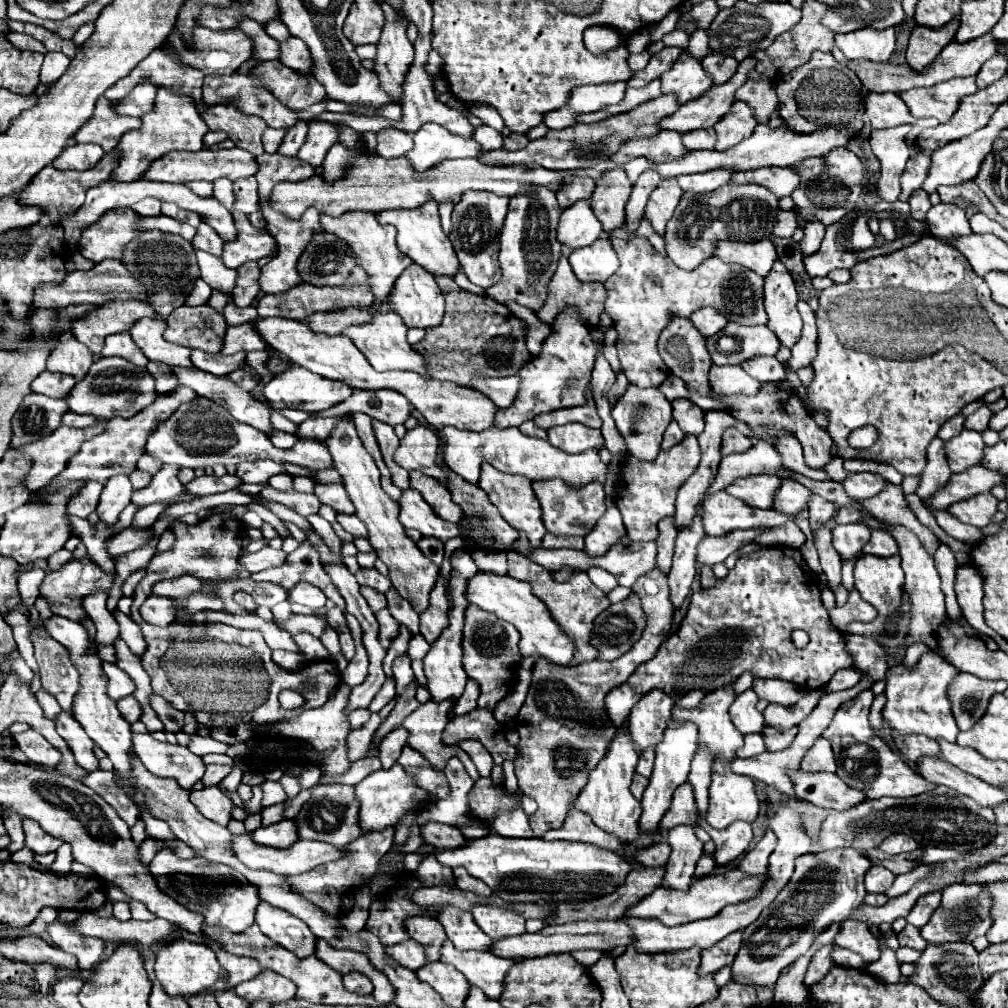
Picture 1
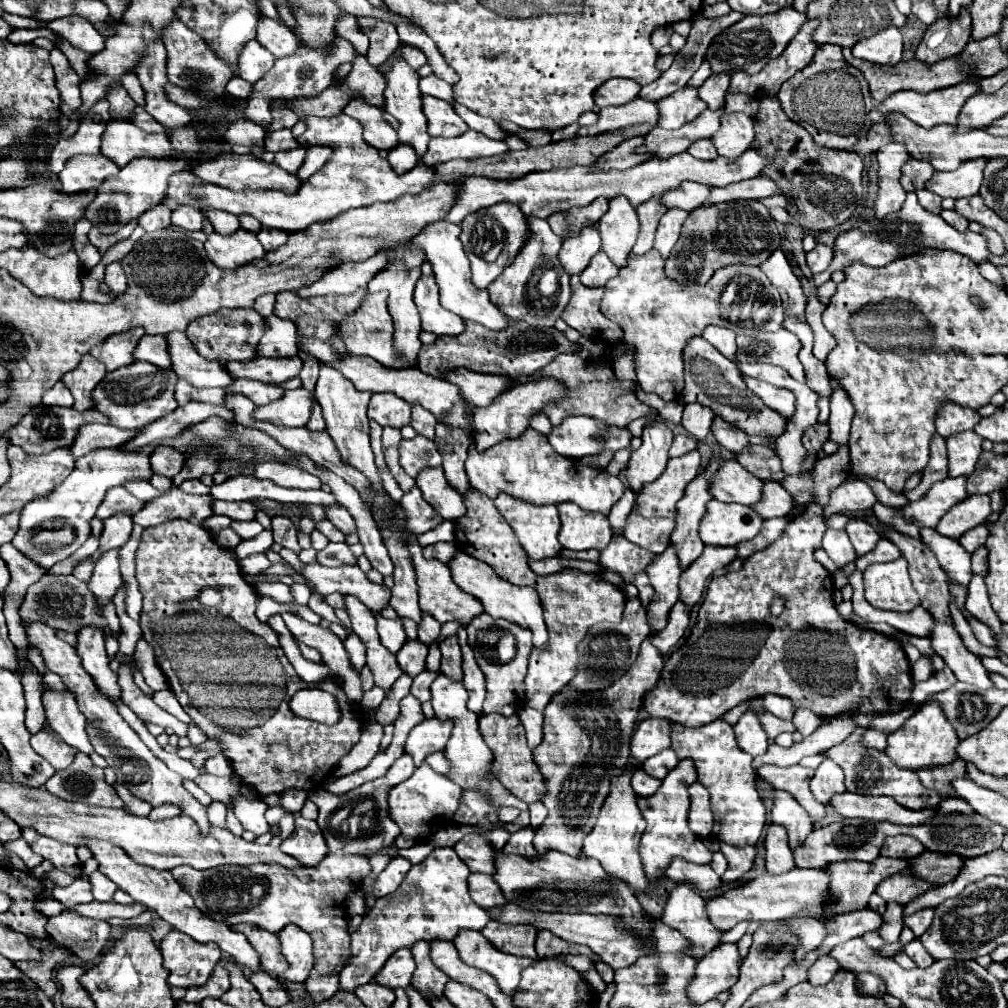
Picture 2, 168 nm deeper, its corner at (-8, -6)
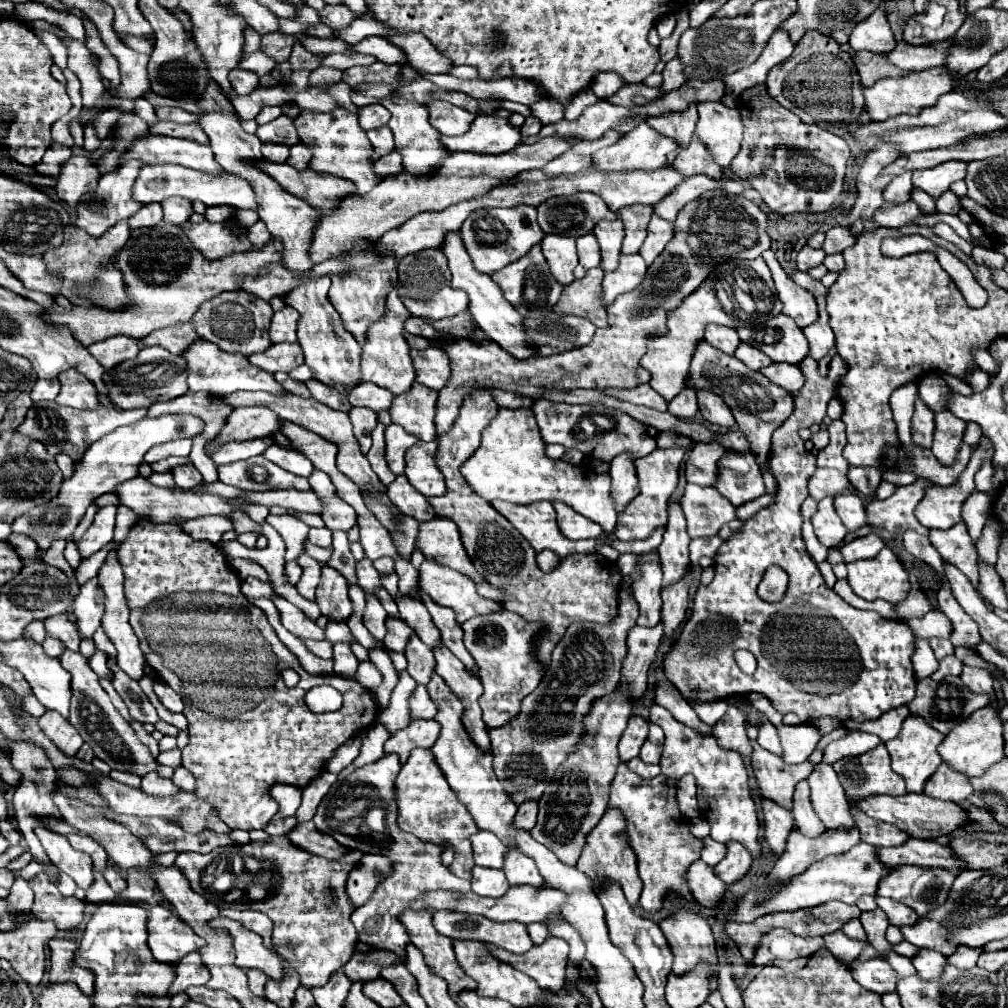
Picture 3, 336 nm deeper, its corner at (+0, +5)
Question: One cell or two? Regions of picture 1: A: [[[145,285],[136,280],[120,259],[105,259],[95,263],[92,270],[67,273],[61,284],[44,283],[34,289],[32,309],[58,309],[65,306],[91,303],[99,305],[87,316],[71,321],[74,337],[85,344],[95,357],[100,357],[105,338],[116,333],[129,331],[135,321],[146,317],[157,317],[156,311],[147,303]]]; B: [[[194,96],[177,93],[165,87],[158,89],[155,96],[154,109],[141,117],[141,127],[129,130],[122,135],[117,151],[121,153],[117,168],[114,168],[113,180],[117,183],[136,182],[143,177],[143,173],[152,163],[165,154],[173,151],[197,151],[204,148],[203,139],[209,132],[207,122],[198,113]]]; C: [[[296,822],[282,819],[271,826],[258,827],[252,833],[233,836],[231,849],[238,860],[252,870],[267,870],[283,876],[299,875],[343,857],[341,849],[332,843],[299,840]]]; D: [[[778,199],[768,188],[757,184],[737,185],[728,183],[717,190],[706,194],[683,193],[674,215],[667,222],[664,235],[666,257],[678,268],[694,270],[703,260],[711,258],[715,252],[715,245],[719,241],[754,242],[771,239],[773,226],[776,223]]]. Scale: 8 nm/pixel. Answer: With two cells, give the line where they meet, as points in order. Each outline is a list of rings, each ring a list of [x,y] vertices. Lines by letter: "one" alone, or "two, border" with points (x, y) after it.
A: two, border (146, 301), (115, 297), (108, 298), (99, 305)
B: one
C: two, border (249, 833), (248, 835), (255, 842), (266, 846), (288, 847), (298, 841)
D: one

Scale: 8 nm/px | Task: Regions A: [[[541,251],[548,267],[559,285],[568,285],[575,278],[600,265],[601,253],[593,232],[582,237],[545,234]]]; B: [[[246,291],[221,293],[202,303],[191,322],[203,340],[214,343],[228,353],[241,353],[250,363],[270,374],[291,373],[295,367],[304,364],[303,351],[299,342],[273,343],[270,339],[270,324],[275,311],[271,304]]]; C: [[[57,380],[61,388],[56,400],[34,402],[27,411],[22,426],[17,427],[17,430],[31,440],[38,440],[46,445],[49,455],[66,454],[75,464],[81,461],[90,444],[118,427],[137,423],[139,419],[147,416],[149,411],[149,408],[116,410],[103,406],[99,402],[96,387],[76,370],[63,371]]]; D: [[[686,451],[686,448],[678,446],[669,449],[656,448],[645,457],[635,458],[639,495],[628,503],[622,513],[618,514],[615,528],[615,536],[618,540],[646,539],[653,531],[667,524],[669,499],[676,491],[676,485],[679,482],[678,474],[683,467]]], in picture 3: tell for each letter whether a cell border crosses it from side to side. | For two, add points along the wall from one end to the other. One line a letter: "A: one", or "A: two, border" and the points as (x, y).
A: two, border (577, 237), (575, 239), (575, 247), (578, 261), (573, 270), (575, 277)
B: two, border (273, 344), (261, 352), (255, 352), (247, 356)
C: two, border (54, 401), (79, 409), (93, 409), (100, 403)
D: one

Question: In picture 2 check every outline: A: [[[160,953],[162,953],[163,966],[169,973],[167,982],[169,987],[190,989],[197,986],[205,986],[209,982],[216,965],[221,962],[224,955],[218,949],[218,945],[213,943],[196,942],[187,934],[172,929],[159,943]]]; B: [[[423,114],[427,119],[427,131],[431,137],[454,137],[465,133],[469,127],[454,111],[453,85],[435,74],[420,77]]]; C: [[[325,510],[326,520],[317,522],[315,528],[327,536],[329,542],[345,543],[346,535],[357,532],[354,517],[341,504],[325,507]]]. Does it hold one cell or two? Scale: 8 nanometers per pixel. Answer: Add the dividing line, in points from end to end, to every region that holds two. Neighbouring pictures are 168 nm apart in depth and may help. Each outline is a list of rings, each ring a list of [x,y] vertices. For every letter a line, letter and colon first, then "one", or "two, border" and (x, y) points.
A: one
B: two, border (421, 95), (427, 94), (438, 97), (452, 104)
C: two, border (326, 519), (329, 519), (345, 535)

